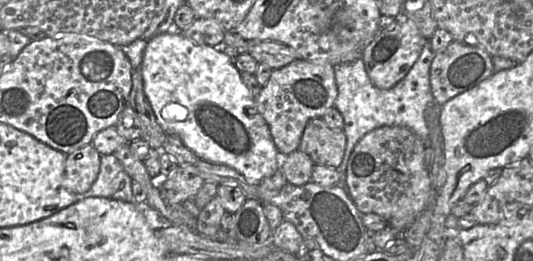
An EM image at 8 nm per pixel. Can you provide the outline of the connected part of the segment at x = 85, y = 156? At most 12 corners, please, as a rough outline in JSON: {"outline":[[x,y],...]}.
{"outline":[[87,144],[66,155],[64,186],[77,197],[98,177],[101,155]]}

